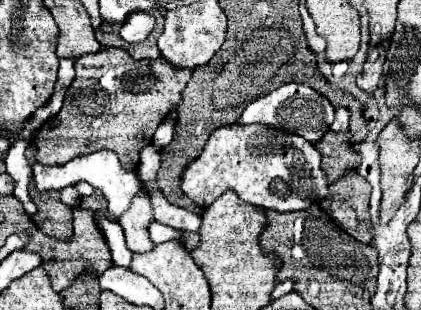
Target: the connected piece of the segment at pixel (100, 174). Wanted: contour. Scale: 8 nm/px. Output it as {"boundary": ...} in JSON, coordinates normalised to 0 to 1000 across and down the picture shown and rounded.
{"boundary":[[[67,468],[62,481],[62,506],[71,513],[76,526],[76,545],[81,545],[81,603],[90,616],[124,616],[124,610],[152,610],[152,603],[166,603],[166,597],[181,597],[185,584],[204,584],[214,590],[219,603],[238,610],[257,648],[257,674],[266,687],[266,700],[285,700],[299,674],[304,674],[304,655],[314,648],[314,635],[333,616],[337,590],[328,577],[328,558],[323,552],[304,552],[285,532],[280,506],[266,494],[266,487],[228,487],[219,500],[200,500],[181,519],[162,519],[157,532],[138,532],[138,539],[114,539],[114,532],[95,532],[81,506],[81,474]]]}

